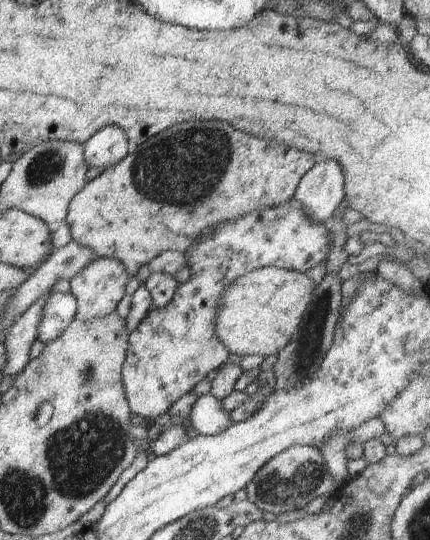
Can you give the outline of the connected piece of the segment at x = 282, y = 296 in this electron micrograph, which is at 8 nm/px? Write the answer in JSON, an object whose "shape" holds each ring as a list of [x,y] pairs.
{"shape":[[[264,267],[235,280],[219,300],[215,335],[236,356],[276,356],[286,348],[313,299],[314,283],[307,273]]]}

